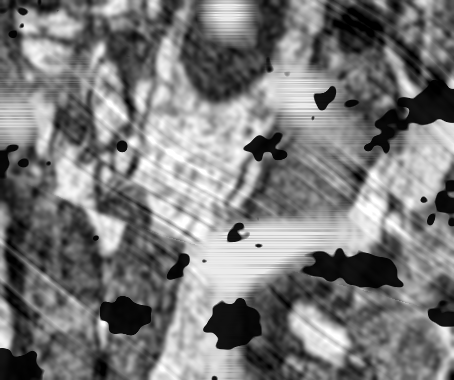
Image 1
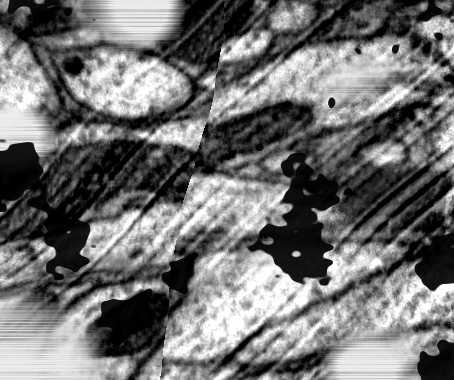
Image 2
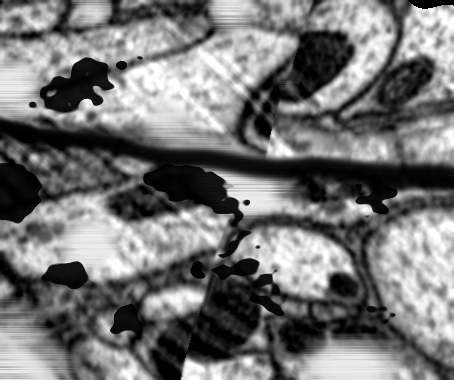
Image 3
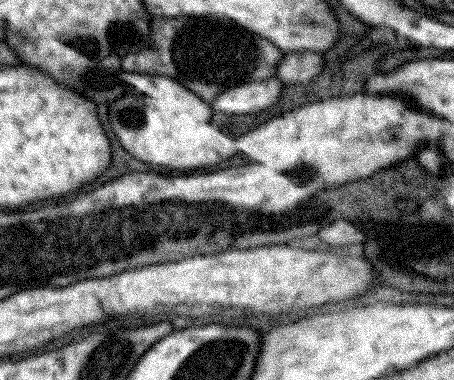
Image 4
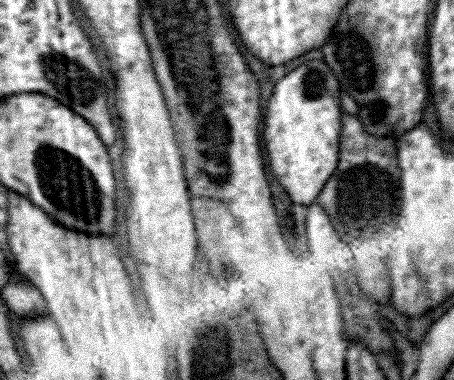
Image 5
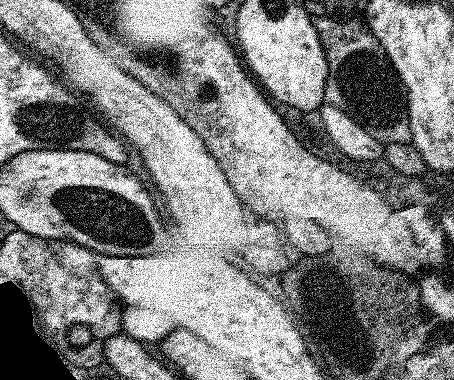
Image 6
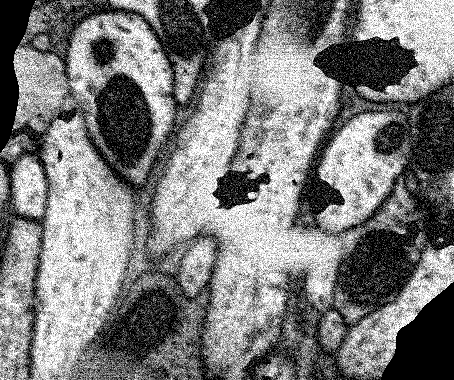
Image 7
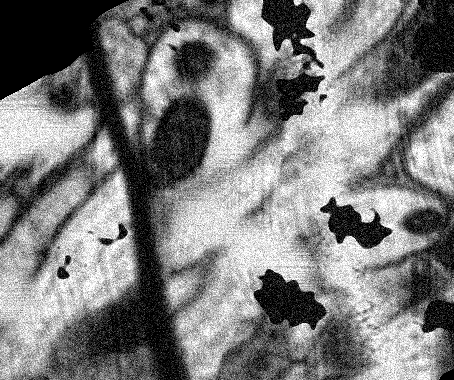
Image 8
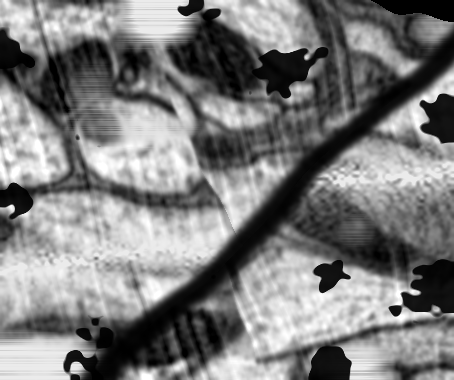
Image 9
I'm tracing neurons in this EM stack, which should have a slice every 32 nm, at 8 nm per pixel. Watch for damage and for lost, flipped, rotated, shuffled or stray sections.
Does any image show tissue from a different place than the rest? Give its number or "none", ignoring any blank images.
1

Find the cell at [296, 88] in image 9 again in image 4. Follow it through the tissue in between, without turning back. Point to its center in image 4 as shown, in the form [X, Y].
[296, 68]

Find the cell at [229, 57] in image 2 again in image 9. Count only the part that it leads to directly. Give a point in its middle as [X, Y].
[227, 112]

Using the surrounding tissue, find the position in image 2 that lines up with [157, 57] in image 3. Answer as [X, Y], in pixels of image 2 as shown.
[286, 317]

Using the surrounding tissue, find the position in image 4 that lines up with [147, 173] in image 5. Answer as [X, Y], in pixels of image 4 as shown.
[207, 289]

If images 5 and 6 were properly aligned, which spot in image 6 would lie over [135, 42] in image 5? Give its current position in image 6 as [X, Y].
[88, 52]

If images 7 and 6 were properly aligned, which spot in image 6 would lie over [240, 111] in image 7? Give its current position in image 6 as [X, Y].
[169, 111]

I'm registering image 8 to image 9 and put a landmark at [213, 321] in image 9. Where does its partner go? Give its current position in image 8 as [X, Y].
[157, 187]

